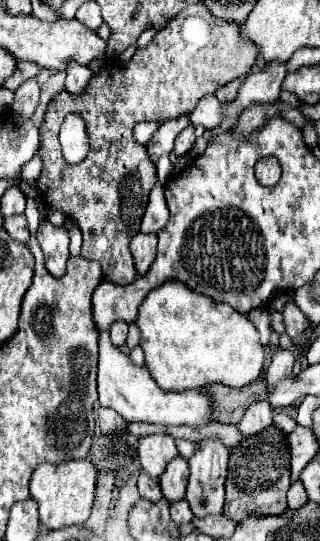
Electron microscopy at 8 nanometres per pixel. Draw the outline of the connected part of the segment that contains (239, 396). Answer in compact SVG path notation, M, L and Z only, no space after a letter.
M261 375L259 379L241 389L231 389L225 385L209 385L205 387L205 391L211 395L215 403L215 413L213 413L215 421L239 423L249 403L257 399L267 399L267 381L265 375Z

